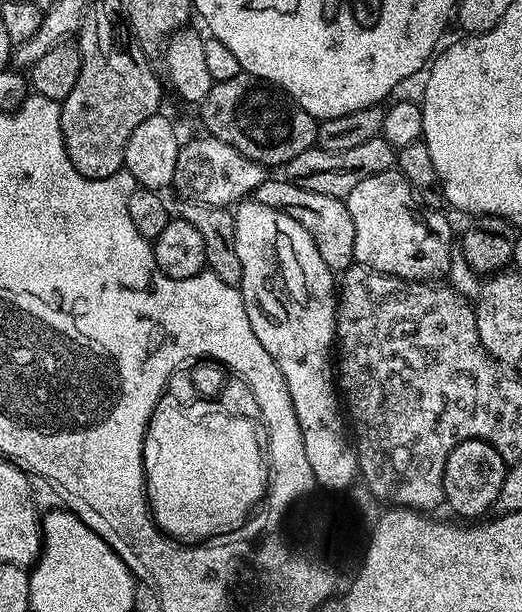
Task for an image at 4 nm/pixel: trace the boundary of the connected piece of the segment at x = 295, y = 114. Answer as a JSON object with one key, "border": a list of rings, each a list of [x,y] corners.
{"border":[[[241,72],[234,79],[218,81],[210,87],[210,95],[200,102],[198,106],[200,117],[209,134],[217,137],[222,143],[234,147],[246,159],[257,161],[265,167],[283,167],[294,155],[302,155],[302,151],[313,148],[316,145],[317,118],[311,117],[308,112],[296,101],[292,100],[287,93],[268,84],[267,81],[252,77],[249,73]]]}

